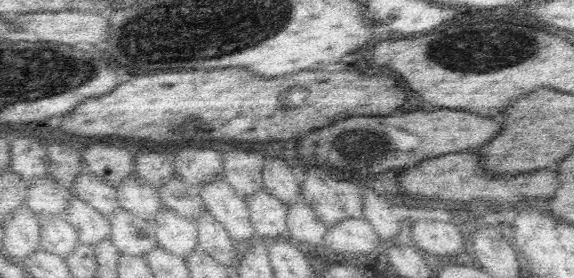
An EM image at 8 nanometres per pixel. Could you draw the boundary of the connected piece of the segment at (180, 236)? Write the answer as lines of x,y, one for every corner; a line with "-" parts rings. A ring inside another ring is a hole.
163,208
161,214
155,216
155,224
157,244
169,252
175,252
181,258
185,258
197,244
197,228
193,220
177,216
169,208

